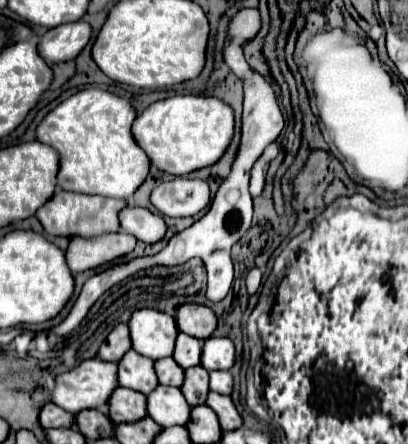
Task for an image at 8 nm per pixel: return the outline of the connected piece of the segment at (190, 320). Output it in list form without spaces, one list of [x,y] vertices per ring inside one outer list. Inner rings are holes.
[[[182,304],[174,312],[174,320],[176,320],[180,332],[190,334],[200,340],[204,340],[206,336],[210,336],[216,330],[216,316],[208,306]]]

